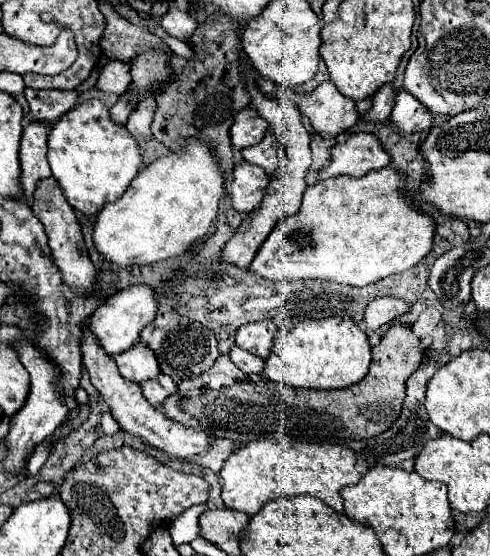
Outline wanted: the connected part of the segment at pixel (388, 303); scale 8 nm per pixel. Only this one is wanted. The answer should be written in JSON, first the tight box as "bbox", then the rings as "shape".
{"bbox":[364,296,410,330],"shape":[[[388,296],[376,298],[364,310],[364,326],[366,330],[378,330],[380,326],[396,320],[408,310],[410,310],[410,304],[400,298],[388,298]]]}

